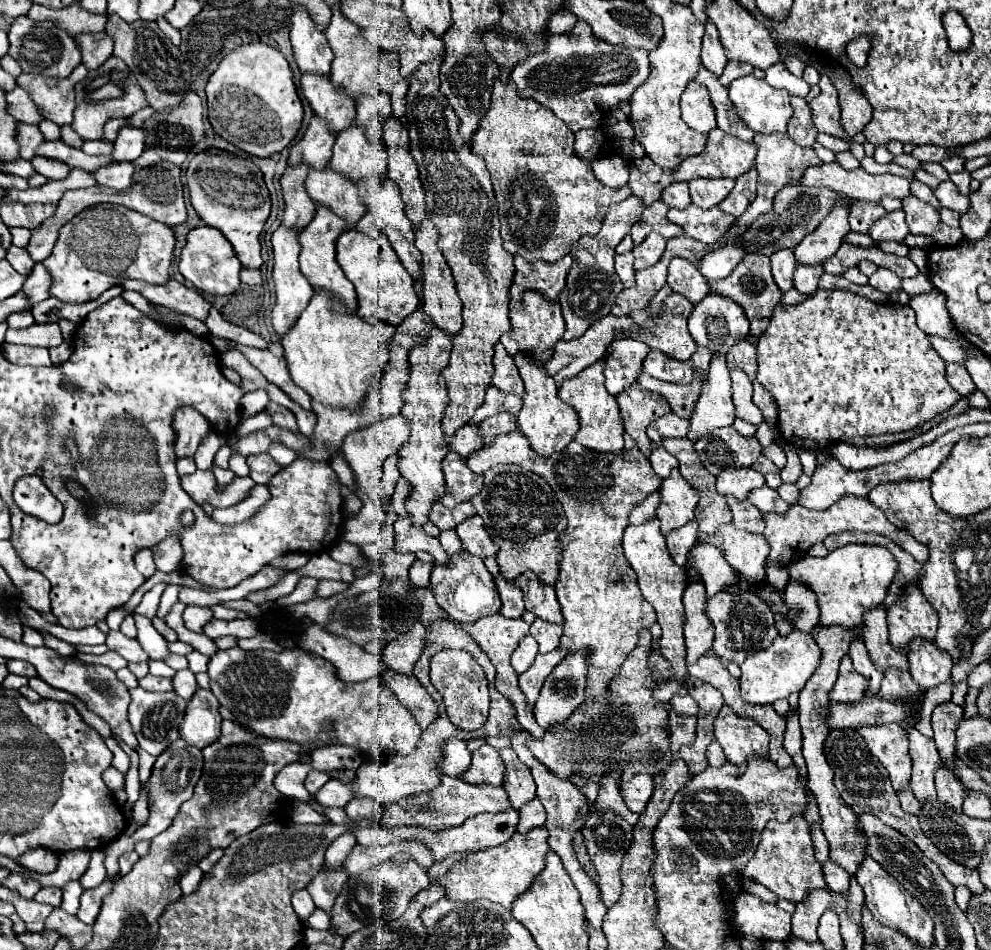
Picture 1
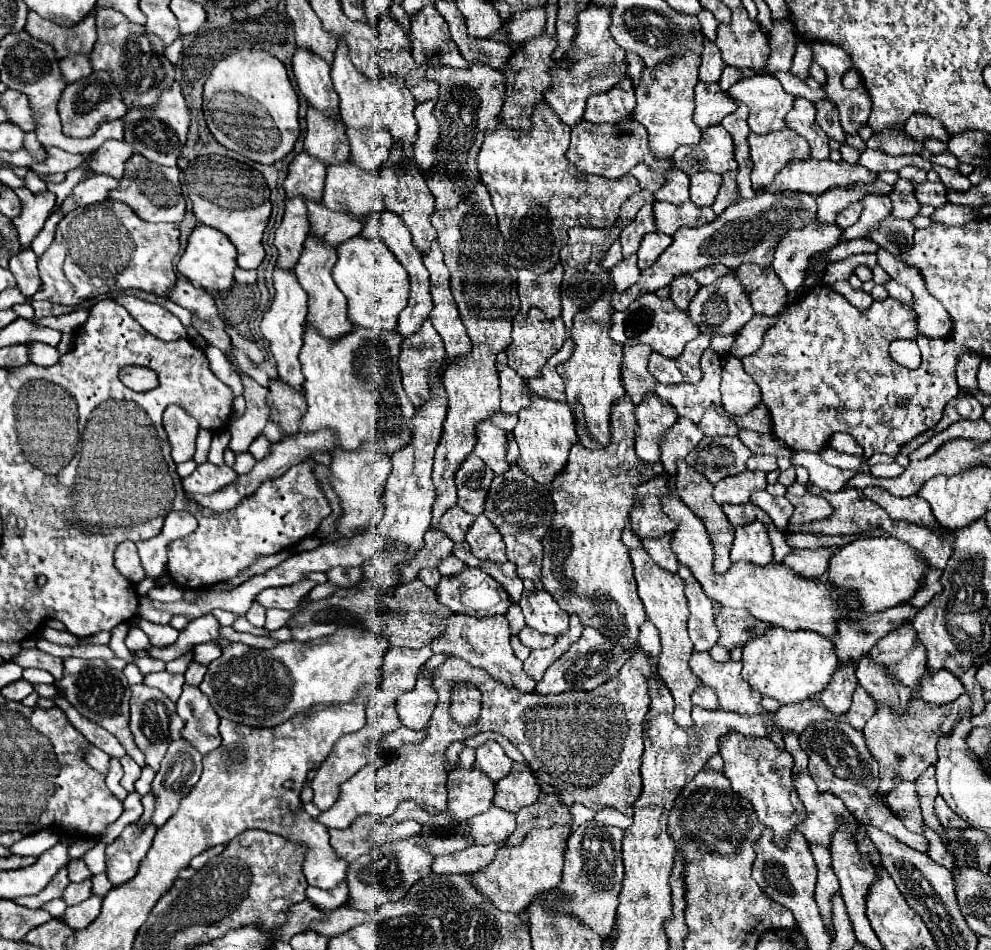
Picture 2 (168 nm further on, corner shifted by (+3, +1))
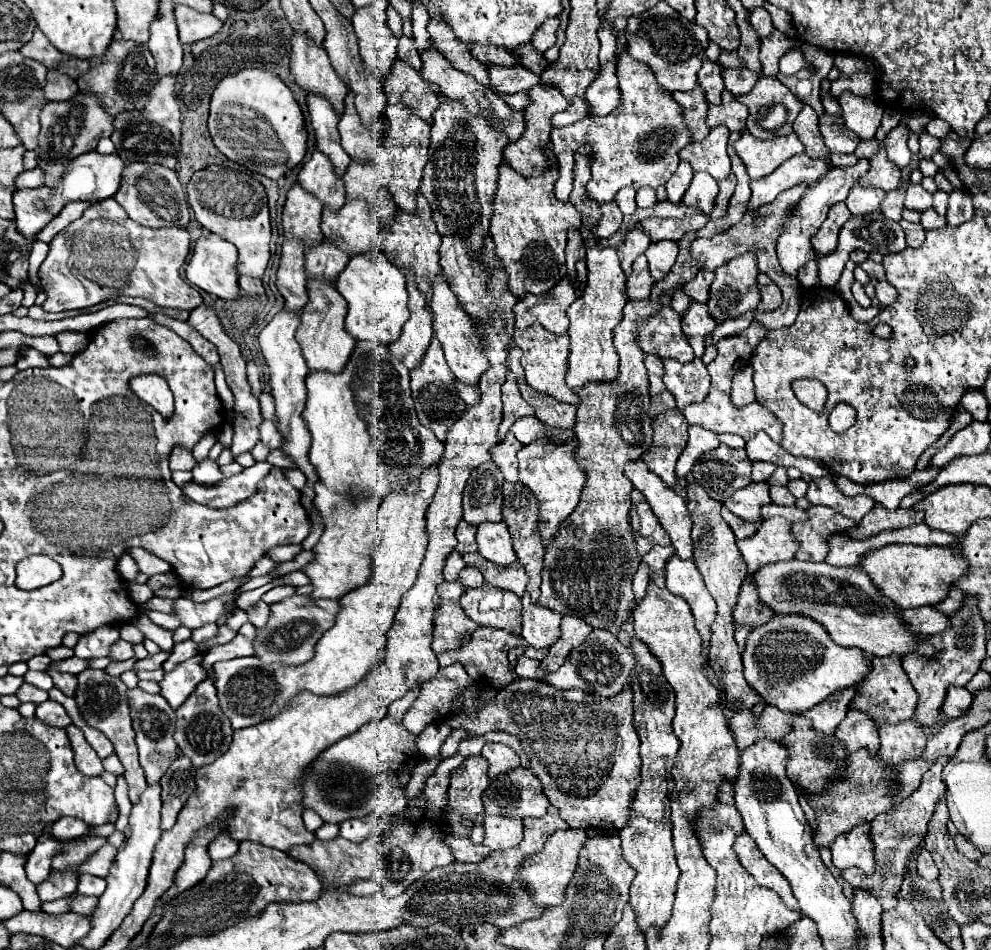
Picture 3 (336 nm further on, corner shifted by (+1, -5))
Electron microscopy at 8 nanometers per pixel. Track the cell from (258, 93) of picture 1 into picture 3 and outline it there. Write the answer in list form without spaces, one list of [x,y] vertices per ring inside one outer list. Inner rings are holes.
[[[244,68],[218,84],[210,100],[208,130],[228,160],[272,180],[298,166],[308,148],[304,116],[290,88],[276,74],[258,68]]]

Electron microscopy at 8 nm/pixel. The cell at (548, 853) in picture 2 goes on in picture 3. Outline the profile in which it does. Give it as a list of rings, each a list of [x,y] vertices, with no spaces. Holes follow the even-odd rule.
[[[566,830],[566,832],[554,832],[546,844],[544,850],[540,854],[534,854],[530,858],[524,860],[522,864],[522,872],[520,878],[528,884],[530,896],[538,906],[558,906],[562,904],[564,896],[566,896],[566,886],[570,884],[576,866],[578,866],[578,852],[582,848],[582,844],[586,842],[586,830]]]

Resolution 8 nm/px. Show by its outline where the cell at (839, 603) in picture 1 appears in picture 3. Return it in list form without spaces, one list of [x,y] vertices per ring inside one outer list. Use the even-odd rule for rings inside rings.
[[[890,544],[880,550],[868,552],[860,568],[872,578],[872,582],[892,598],[902,610],[916,608],[916,606],[934,606],[946,598],[946,592],[954,586],[958,578],[968,572],[966,558],[948,548],[948,546],[914,546],[914,544]]]

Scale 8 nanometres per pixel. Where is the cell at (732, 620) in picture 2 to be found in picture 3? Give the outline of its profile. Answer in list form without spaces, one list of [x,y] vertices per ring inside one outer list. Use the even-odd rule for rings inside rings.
[[[744,580],[738,598],[738,606],[734,612],[734,622],[742,624],[742,626],[760,626],[766,624],[770,618],[774,616],[774,612],[770,612],[770,608],[762,608],[758,593],[755,586],[748,580]]]

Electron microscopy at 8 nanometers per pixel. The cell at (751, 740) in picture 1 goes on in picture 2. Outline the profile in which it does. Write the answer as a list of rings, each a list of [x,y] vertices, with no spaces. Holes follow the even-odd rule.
[[[724,734],[724,738],[720,738],[720,754],[724,758],[724,774],[730,778],[732,790],[752,802],[760,822],[774,830],[774,842],[784,846],[788,832],[804,820],[804,806],[800,798],[796,800],[796,788],[792,784],[792,756],[778,750],[768,738],[742,734]]]

